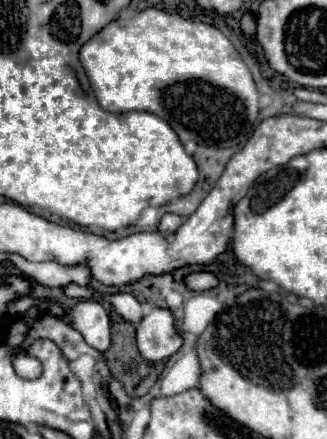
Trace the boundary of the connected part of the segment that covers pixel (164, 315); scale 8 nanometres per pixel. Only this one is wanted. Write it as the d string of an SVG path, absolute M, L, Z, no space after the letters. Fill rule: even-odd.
M151 308L137 324L137 348L149 362L159 362L173 356L183 340L175 330L175 320L165 308Z

